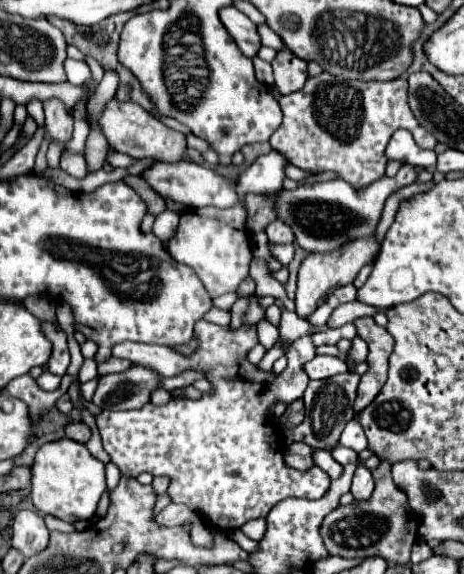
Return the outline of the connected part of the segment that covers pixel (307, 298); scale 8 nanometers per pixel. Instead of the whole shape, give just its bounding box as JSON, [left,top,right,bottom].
[295,236,379,318]

